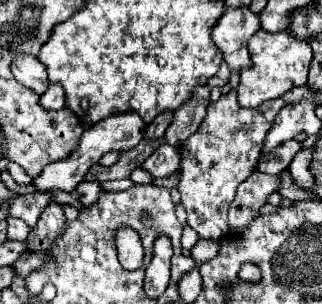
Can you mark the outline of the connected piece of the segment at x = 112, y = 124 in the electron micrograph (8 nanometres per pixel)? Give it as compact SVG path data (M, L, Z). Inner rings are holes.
M120 113L116 117L106 117L96 125L88 125L80 137L76 151L70 153L66 159L44 167L44 173L38 179L34 179L34 187L38 191L50 191L50 189L74 191L76 185L82 181L82 177L88 173L88 169L96 165L104 153L110 153L110 151L120 153L120 149L110 149L110 147L136 147L144 139L144 129L146 129L146 123L140 121L140 115L136 113Z

